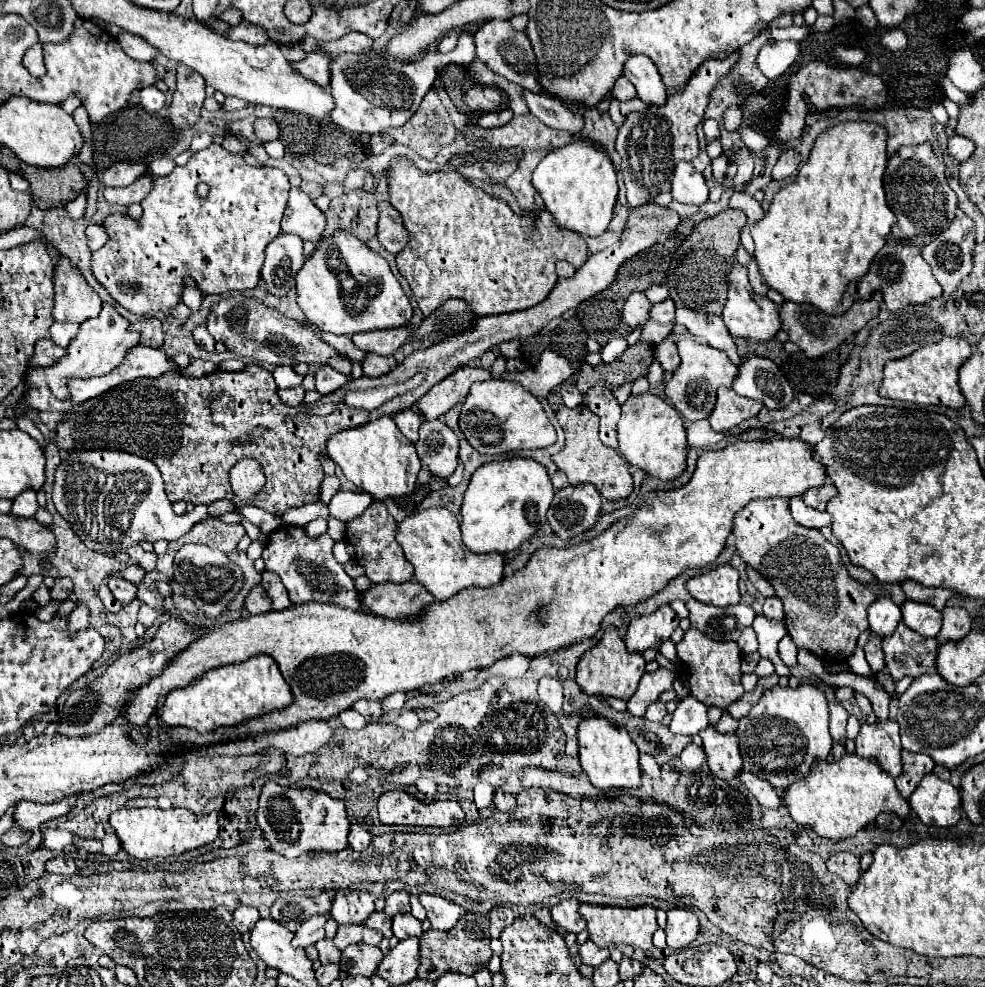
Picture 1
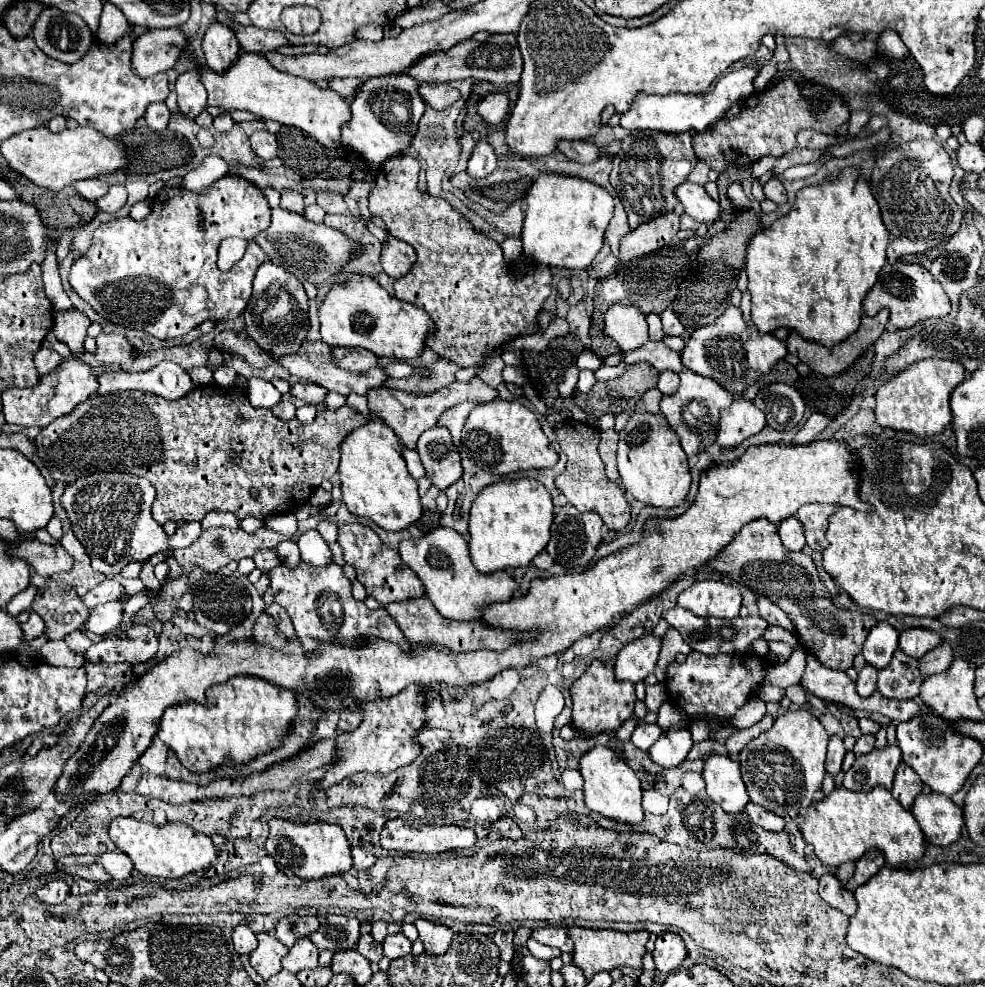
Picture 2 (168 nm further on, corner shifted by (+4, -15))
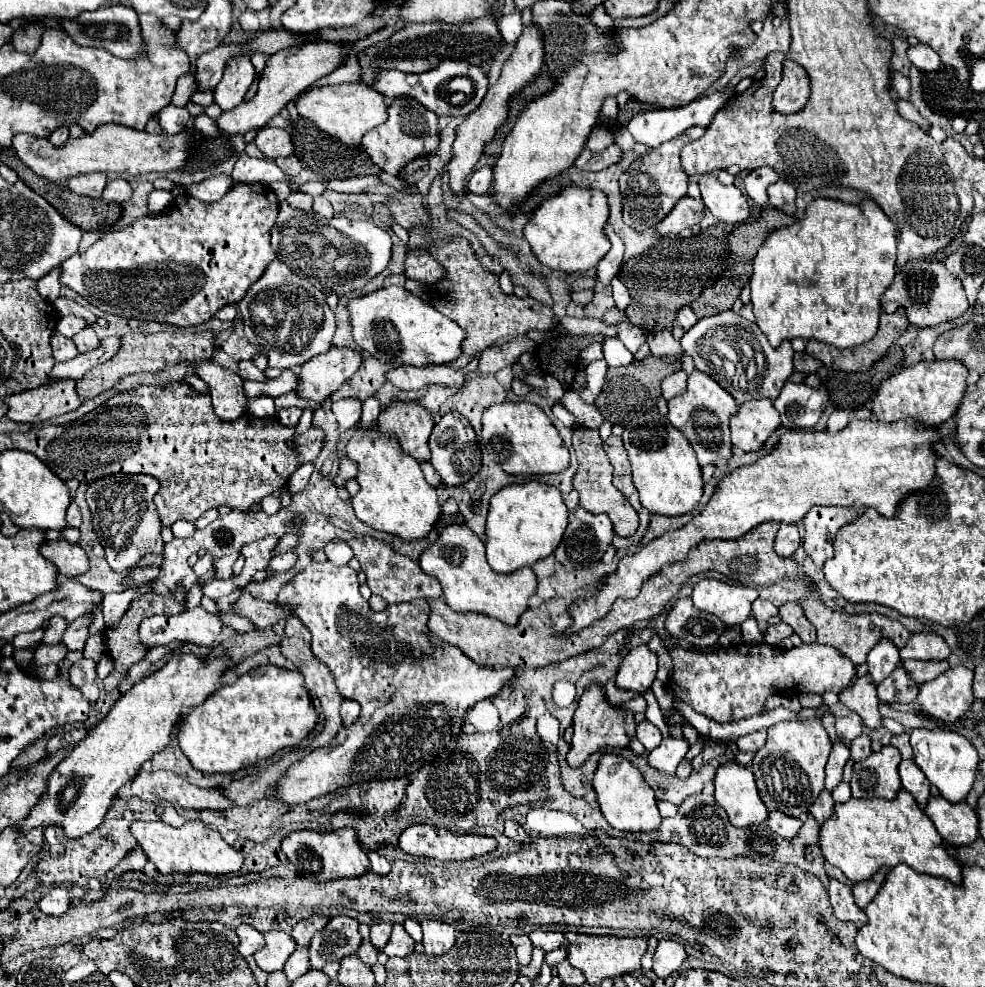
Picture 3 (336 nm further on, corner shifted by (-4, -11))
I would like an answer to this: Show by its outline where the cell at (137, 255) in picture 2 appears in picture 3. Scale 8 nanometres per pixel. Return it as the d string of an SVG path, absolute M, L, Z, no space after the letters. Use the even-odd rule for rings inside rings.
M253 183L253 185L233 185L221 201L215 203L203 203L193 199L191 195L179 195L173 199L173 203L167 207L167 211L163 211L161 215L149 215L149 217L139 217L135 219L131 225L125 225L117 231L109 231L107 235L103 235L95 245L91 245L85 253L77 253L73 257L69 257L65 263L61 263L63 273L61 273L61 283L71 287L73 291L77 291L79 295L83 295L91 305L99 307L101 311L107 311L111 315L119 315L125 319L141 319L141 321L157 321L157 323L169 323L175 327L195 327L195 325L203 325L207 323L221 307L231 305L231 303L239 303L245 293L249 291L249 287L253 283L257 283L257 279L261 279L261 275L265 273L267 265L277 257L271 243L269 243L269 231L275 223L277 217L277 209L279 209L279 201L277 195L273 193L273 189L269 185L261 185L261 183Z

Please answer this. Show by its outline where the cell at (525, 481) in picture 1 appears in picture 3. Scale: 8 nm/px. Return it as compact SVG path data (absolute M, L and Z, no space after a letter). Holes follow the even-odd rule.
M529 481L523 485L507 485L493 495L487 525L485 525L485 549L487 563L497 573L513 573L521 567L533 565L537 559L551 555L567 527L569 511L561 499L557 487Z

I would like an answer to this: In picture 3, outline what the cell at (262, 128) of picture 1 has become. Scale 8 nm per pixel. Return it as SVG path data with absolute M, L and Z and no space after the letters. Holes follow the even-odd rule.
M261 127L257 137L255 137L255 145L269 159L293 155L291 135L285 129L279 129L279 127Z

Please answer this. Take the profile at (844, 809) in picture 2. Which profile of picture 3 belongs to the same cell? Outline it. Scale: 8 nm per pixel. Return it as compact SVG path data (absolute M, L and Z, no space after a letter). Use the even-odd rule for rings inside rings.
M903 789L891 801L879 797L851 797L845 803L835 803L831 817L819 829L819 845L823 857L833 867L839 867L851 881L869 879L881 865L895 867L905 863L917 873L947 877L953 883L961 883L959 863L949 857L943 847L943 839L939 837L929 817L925 817L915 799Z

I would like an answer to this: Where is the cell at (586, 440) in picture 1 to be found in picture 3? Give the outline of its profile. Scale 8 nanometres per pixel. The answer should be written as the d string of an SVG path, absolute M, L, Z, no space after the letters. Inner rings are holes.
M577 427L573 431L573 449L579 461L579 469L573 477L573 487L579 493L579 505L585 507L591 513L607 513L613 521L615 533L621 537L629 537L637 531L639 527L639 517L637 511L631 507L627 497L613 485L613 467L607 459L607 453L603 451L603 441L599 437L597 429L589 427Z

